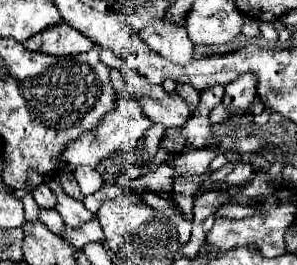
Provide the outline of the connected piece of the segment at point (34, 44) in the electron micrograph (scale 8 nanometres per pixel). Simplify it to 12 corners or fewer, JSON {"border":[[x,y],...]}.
{"border":[[67,22],[31,36],[27,50],[71,56],[93,42]]}

